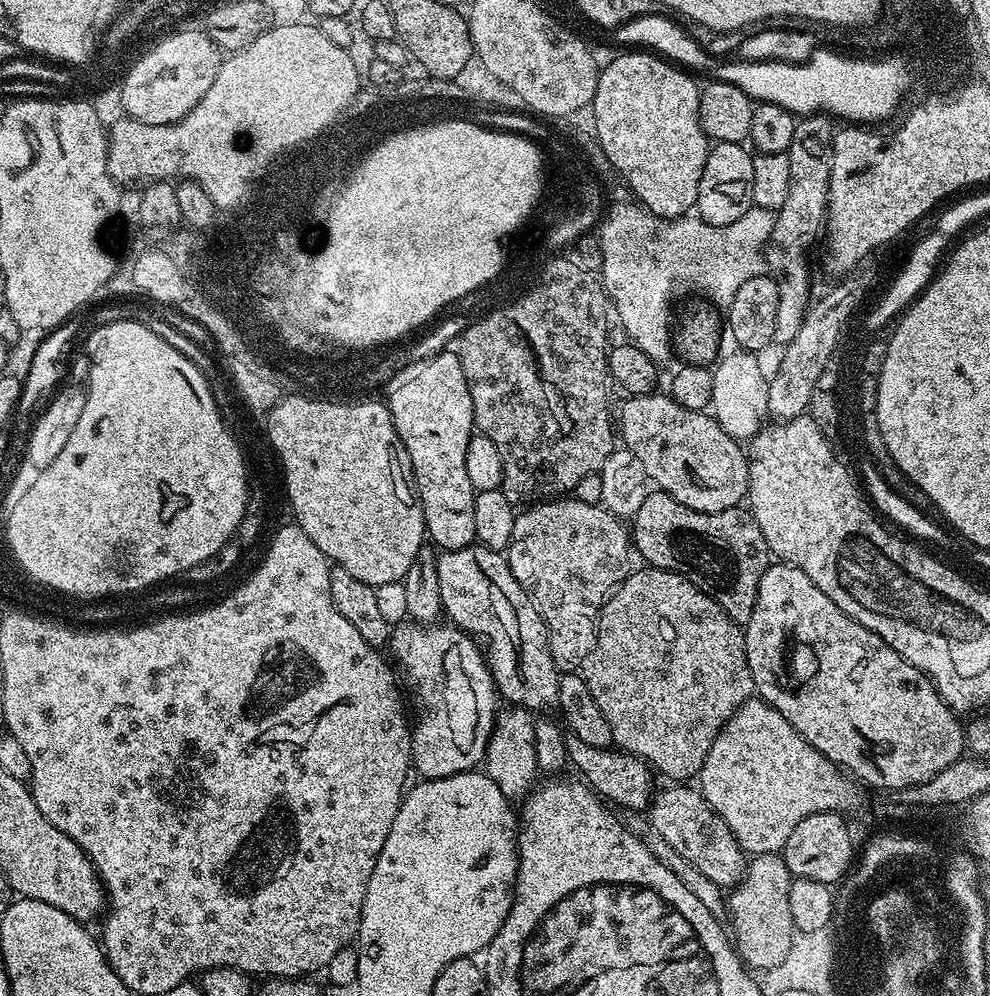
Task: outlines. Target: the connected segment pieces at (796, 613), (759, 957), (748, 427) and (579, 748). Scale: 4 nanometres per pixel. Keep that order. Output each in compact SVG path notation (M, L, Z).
M772 562L762 574L762 582L758 582L756 609L750 622L744 628L744 645L746 646L748 669L754 678L755 695L770 706L774 706L774 710L778 710L778 714L782 714L782 718L786 718L786 722L790 722L790 726L794 726L794 730L798 730L798 734L802 734L802 738L806 742L810 742L810 746L814 746L814 750L818 750L823 756L830 758L830 762L834 762L838 768L847 770L860 781L861 785L867 786L869 789L872 787L889 790L930 782L940 771L945 770L951 763L965 755L965 725L964 727L960 725L961 717L948 707L947 702L932 685L931 680L923 672L910 666L910 662L906 662L906 658L897 654L889 644L882 642L882 638L878 638L878 634L866 630L866 626L854 622L854 618L850 618L842 610L838 610L838 606L834 606L834 602L830 602L830 598L826 598L826 594L822 594L822 590L818 590L818 586L814 586L814 582L810 582L810 578L806 578L806 574L802 574L802 570L798 570L792 564Z
M767 852L761 856L752 856L747 861L744 869L744 877L739 884L727 893L727 919L732 920L730 924L730 936L734 941L734 947L740 954L740 959L749 969L776 968L785 965L792 941L795 939L796 931L793 926L793 918L790 915L790 886L794 877L789 872L789 867L781 853Z
M732 350L732 353L725 353L716 363L712 370L711 394L709 405L712 415L720 426L738 442L749 441L764 426L768 416L769 408L769 386L768 376L759 362L760 358L752 352L743 350Z
M565 733L566 748L569 763L576 768L578 773L588 786L597 795L606 799L609 803L626 808L631 813L641 813L651 805L651 797L654 792L652 788L652 776L654 777L651 765L645 763L639 756L631 752L625 752L618 748L590 747L588 743L572 733Z

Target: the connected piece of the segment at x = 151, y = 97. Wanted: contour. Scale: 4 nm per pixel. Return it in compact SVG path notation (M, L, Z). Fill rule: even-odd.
M192 28L185 32L176 31L169 31L165 40L157 39L157 44L123 73L120 104L131 119L154 126L173 124L190 114L190 110L202 102L202 94L214 86L214 78L222 63L221 49L217 48L207 31L195 32Z

